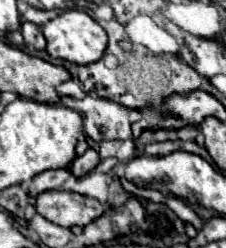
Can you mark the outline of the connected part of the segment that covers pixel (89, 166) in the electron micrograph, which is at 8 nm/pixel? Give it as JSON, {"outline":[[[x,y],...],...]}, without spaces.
{"outline":[[[88,148],[82,156],[78,156],[78,158],[72,162],[72,174],[74,174],[76,178],[82,178],[82,176],[86,176],[90,170],[94,170],[94,168],[98,166],[98,162],[100,162],[98,152],[92,150],[92,148]]]}

